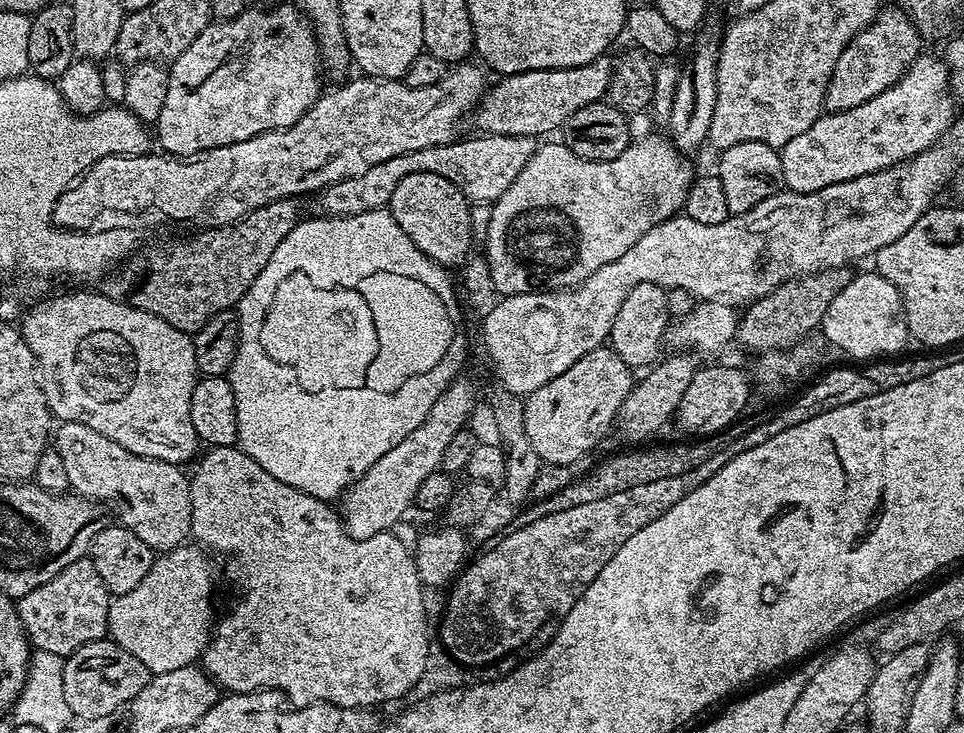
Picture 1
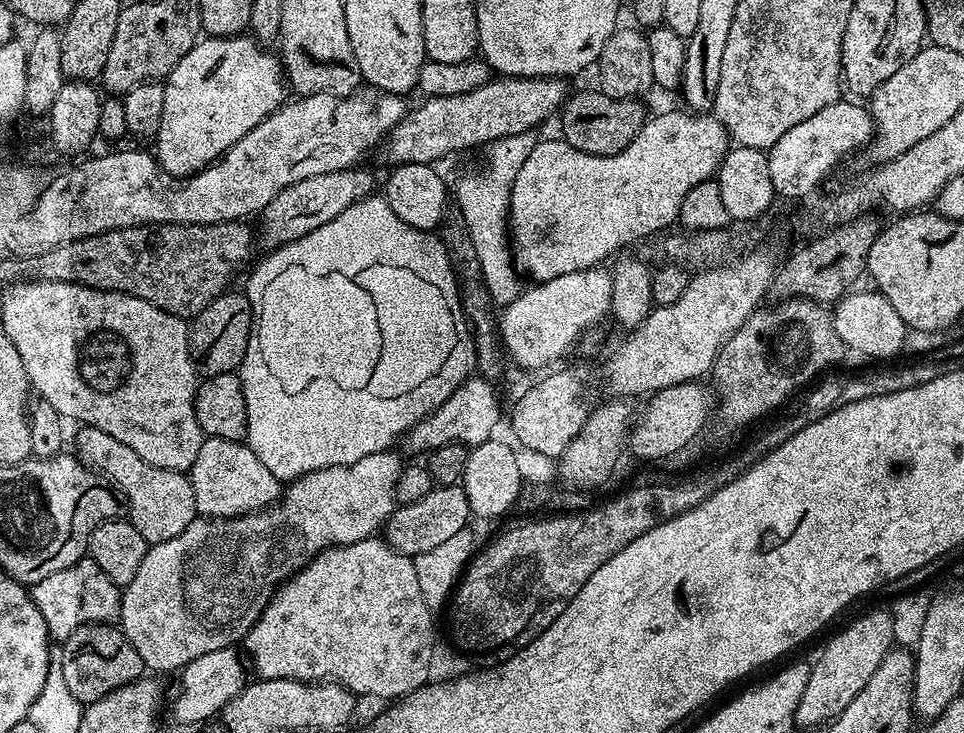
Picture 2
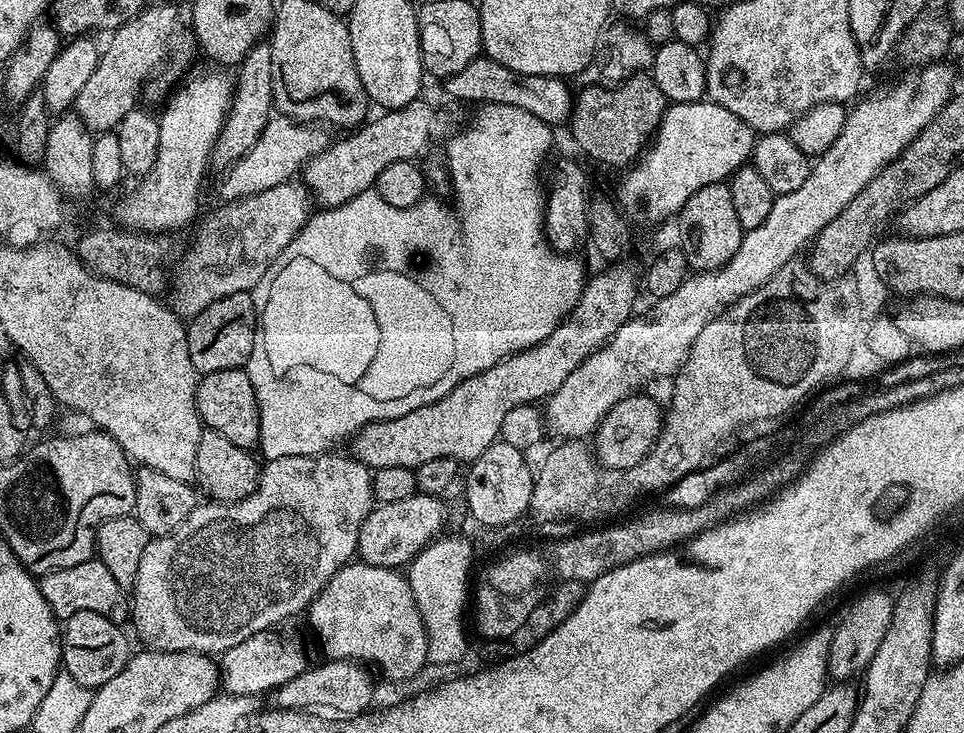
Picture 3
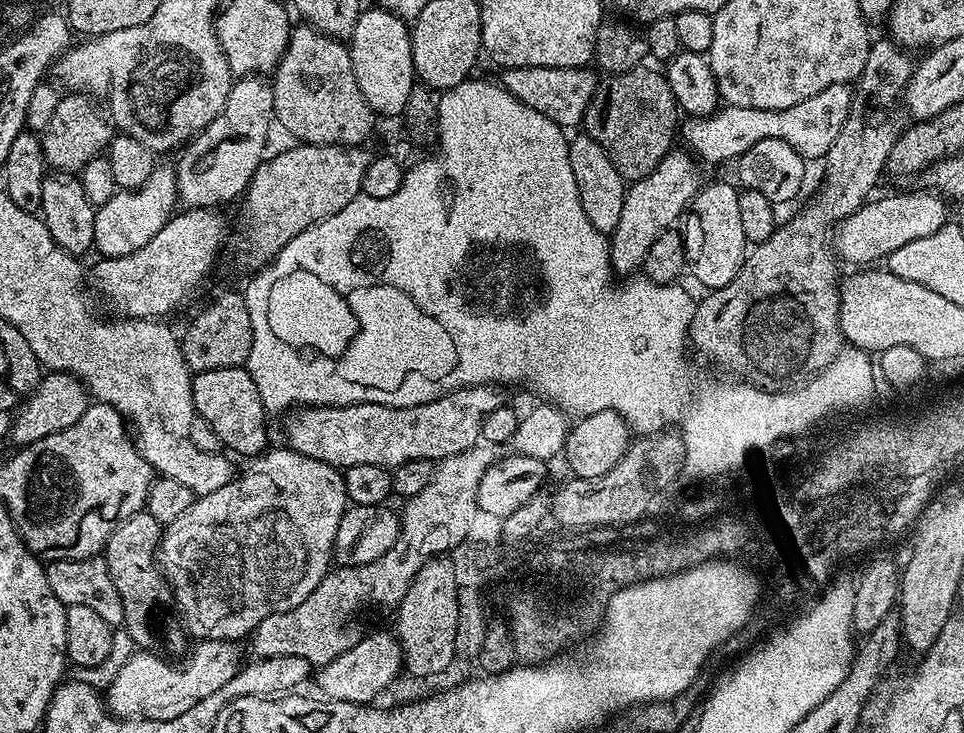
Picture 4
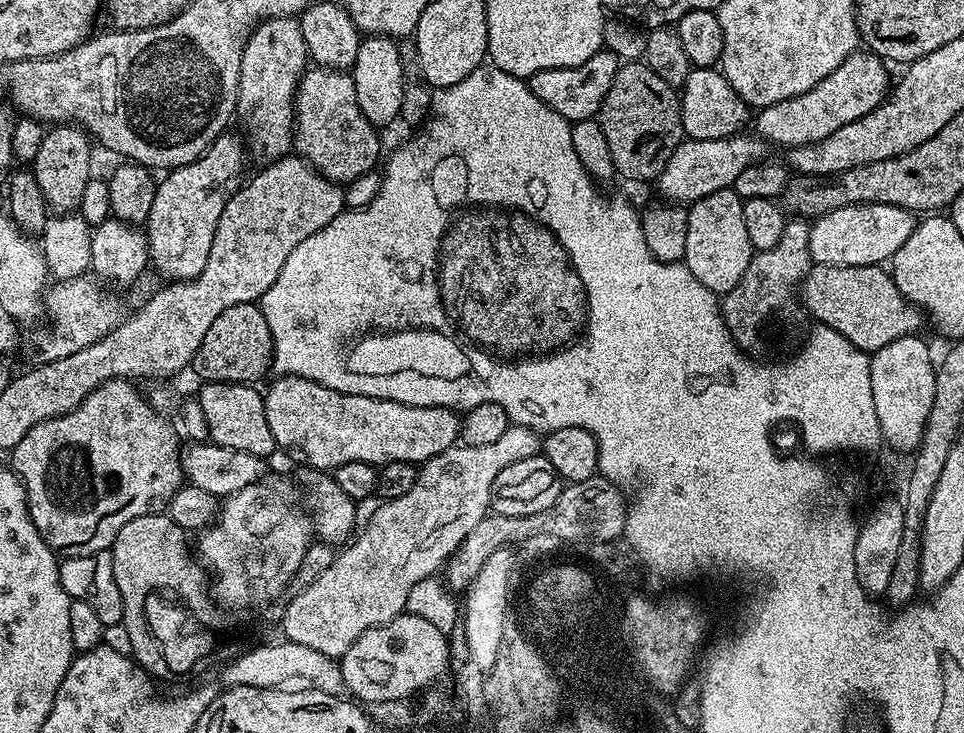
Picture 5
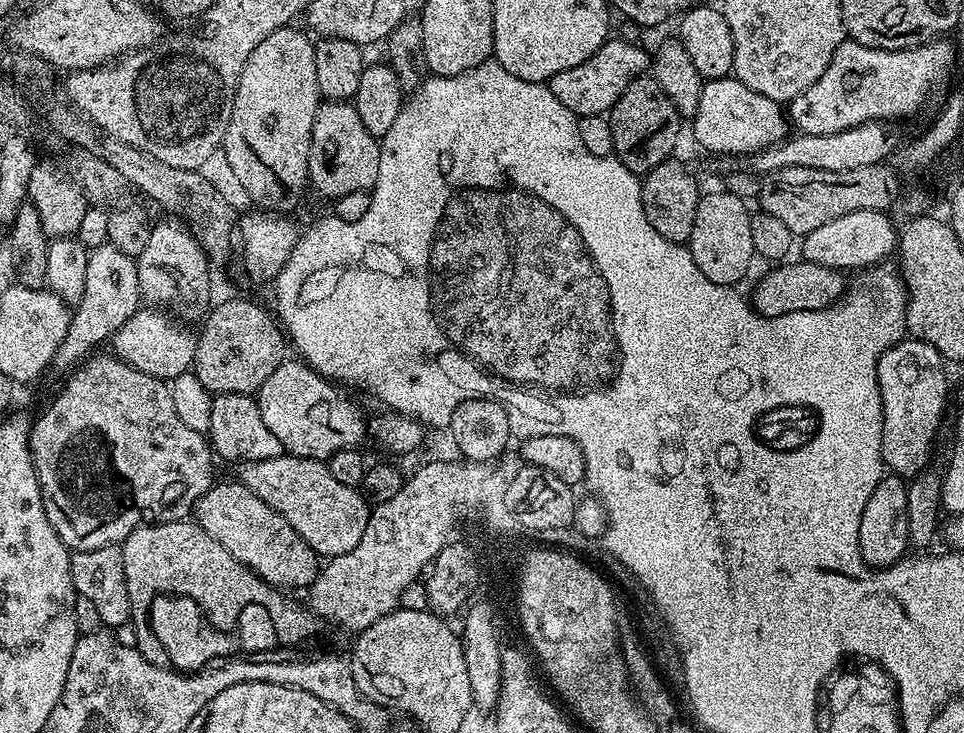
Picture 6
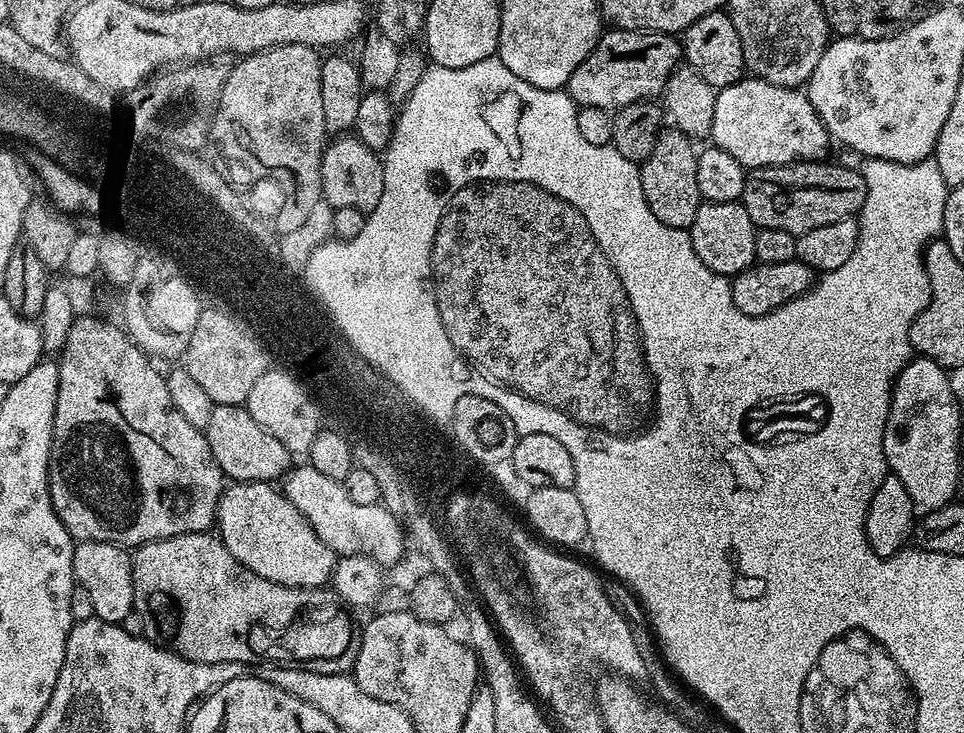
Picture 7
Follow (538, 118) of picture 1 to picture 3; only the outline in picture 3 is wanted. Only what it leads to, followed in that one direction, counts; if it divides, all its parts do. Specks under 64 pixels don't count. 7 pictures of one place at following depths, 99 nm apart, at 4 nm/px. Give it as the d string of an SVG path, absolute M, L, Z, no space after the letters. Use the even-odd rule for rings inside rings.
M418 99L401 108L385 111L377 120L369 119L349 131L345 140L329 143L308 161L302 169L302 180L308 185L313 201L324 210L342 206L350 202L350 198L358 198L358 194L369 191L386 166L403 160L415 161L431 149L428 148L431 144L447 141L454 132L451 114L444 108L427 104L426 100Z

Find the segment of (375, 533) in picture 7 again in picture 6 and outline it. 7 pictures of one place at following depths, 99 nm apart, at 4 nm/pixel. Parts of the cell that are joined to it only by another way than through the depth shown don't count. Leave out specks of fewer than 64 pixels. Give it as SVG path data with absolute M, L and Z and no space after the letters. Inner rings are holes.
M282 455L265 460L249 460L239 465L239 483L262 498L321 558L341 556L354 550L358 530L366 526L370 505L357 489L342 486L330 474L323 460Z

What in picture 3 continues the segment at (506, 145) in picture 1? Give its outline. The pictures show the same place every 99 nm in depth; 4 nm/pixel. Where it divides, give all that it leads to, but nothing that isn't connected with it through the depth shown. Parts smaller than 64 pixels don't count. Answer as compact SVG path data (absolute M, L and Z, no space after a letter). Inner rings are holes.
M289 182L270 186L270 190L262 190L253 196L247 196L241 200L230 200L219 205L212 212L217 224L204 224L196 241L188 248L188 253L175 265L176 277L171 277L170 292L172 288L172 300L170 307L182 318L196 316L210 302L218 302L218 298L226 298L226 294L238 294L239 292L251 292L256 283L270 270L270 266L290 246L290 242L306 226L308 217L313 215L314 201L308 185L303 182Z

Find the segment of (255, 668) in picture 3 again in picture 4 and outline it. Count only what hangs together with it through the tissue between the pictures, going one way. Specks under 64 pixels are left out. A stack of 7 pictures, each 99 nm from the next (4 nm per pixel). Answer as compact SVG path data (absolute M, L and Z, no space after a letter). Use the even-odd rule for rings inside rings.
M481 442L462 454L439 461L434 478L430 478L430 486L403 501L404 512L399 513L400 536L390 550L368 565L330 570L306 602L294 606L294 610L289 612L262 618L250 637L251 655L262 660L293 656L306 658L310 665L323 666L350 650L362 635L362 629L352 624L352 619L363 608L395 609L405 598L418 572L432 559L451 553L452 548L466 538L474 510L480 508L478 486L482 482L482 474L486 474L488 467L496 463L501 455L501 445Z

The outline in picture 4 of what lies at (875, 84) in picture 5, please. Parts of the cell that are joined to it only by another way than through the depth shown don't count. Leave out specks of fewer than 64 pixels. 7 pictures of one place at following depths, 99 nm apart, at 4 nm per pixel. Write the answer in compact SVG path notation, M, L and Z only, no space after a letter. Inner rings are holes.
M831 84L826 86L826 90L818 90L818 94L814 94L814 98L806 98L806 102L798 102L798 106L786 106L786 110L754 110L733 104L720 106L710 116L689 119L687 121L689 124L685 128L683 125L682 140L688 143L687 151L703 161L705 165L707 165L706 163L720 164L723 160L735 161L742 154L746 154L746 150L750 150L750 146L762 142L762 138L778 138L778 142L786 142L786 146L794 146L794 150L798 150L798 154L803 156L805 161L812 162L819 156L820 159L827 157L830 146L838 138L838 134L850 114L852 93L853 89L849 85Z

